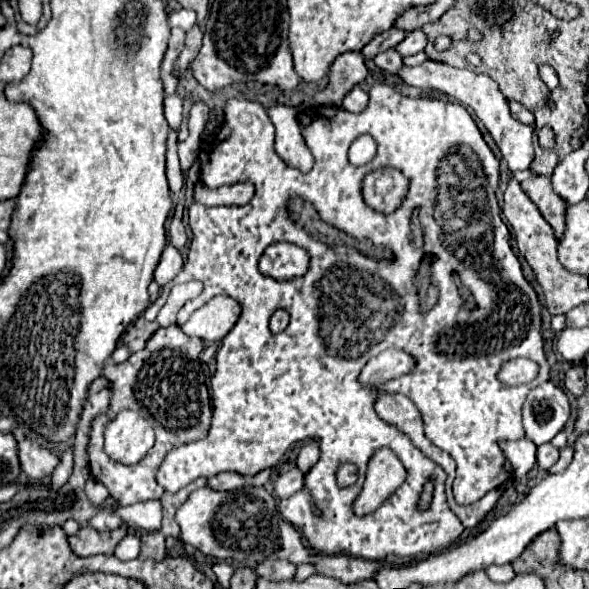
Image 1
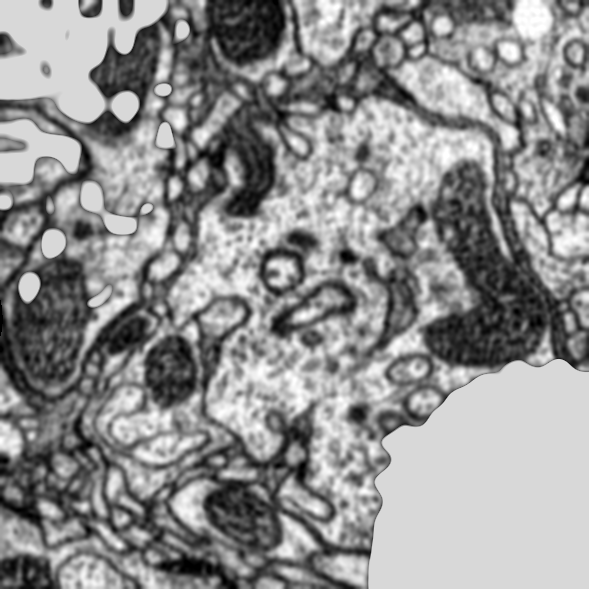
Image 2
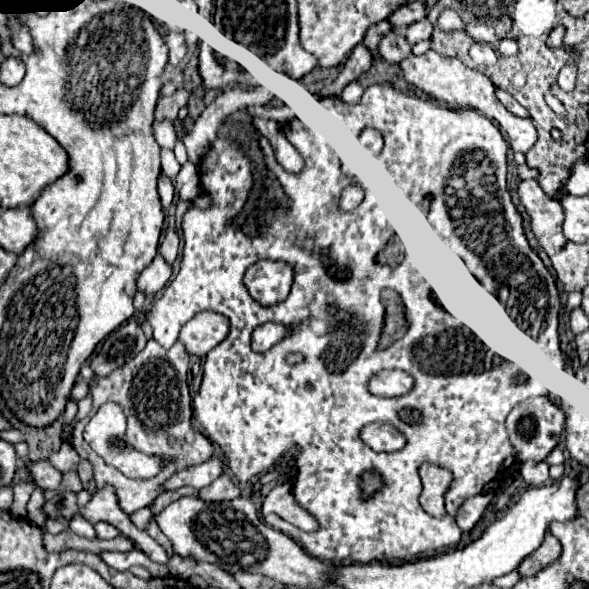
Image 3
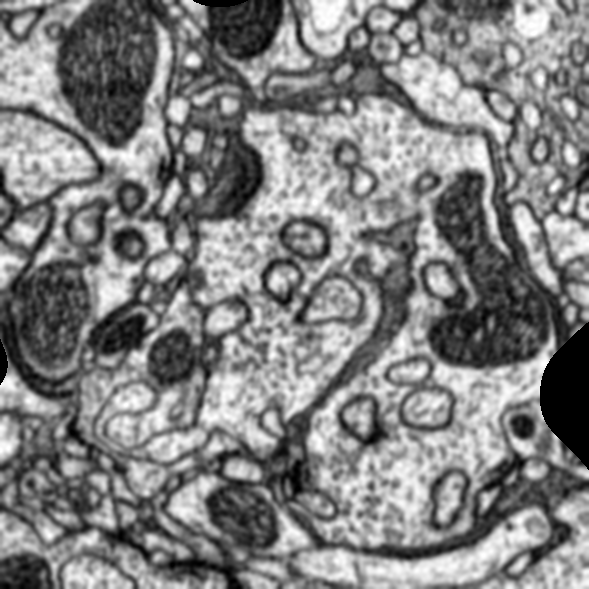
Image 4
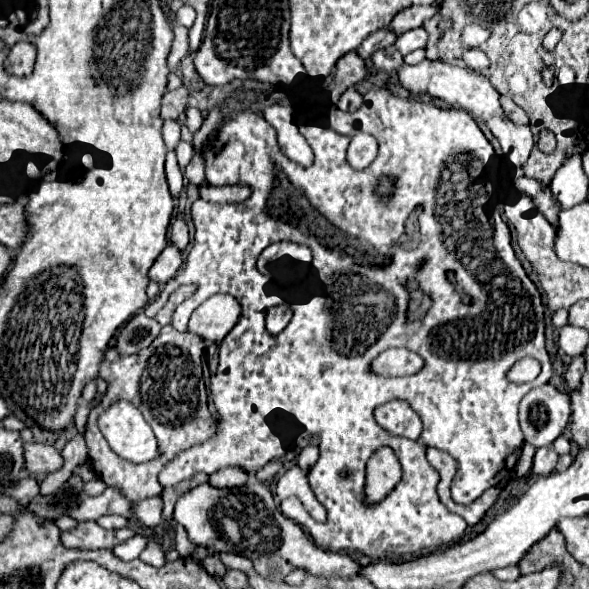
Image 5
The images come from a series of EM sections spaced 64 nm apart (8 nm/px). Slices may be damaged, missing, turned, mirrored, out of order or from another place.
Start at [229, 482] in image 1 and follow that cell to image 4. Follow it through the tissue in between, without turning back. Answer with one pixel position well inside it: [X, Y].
[241, 468]

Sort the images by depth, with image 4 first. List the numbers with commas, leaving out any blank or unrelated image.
4, 2, 3, 5, 1

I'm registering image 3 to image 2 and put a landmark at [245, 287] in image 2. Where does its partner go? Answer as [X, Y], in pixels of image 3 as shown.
[230, 303]

